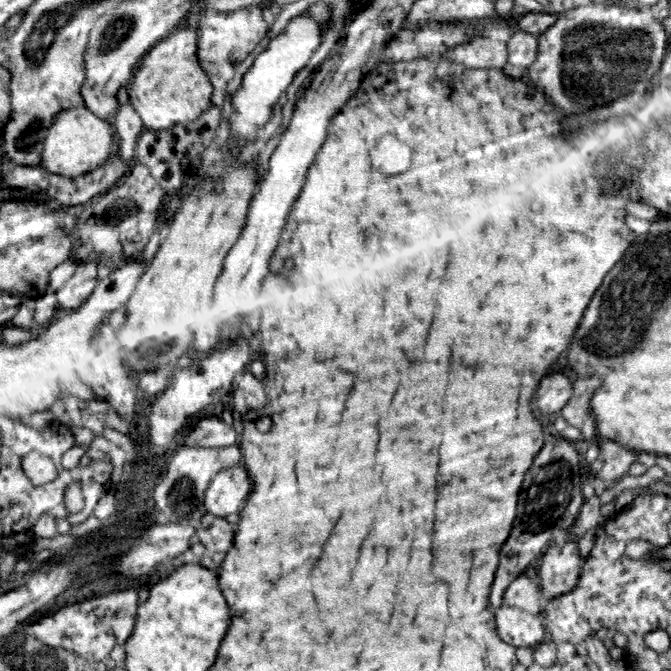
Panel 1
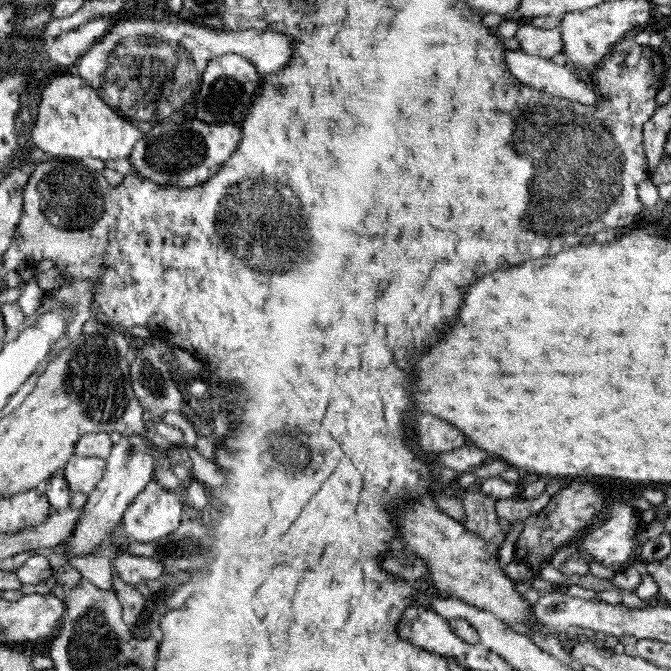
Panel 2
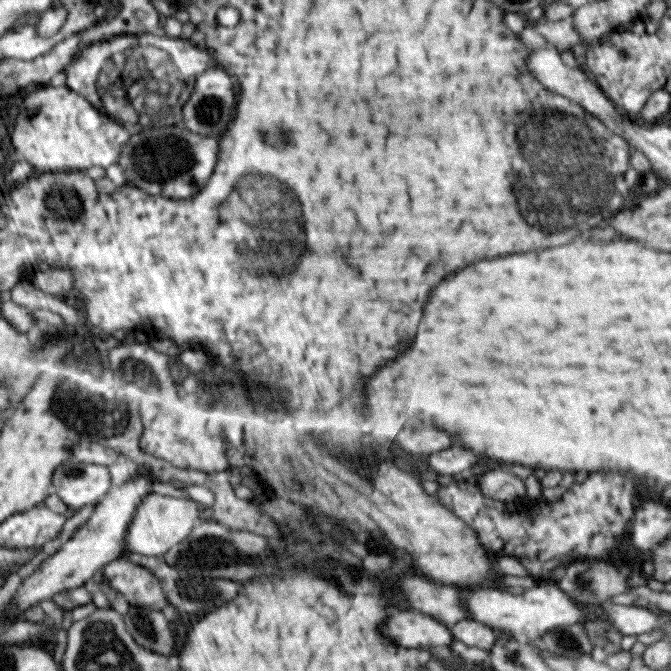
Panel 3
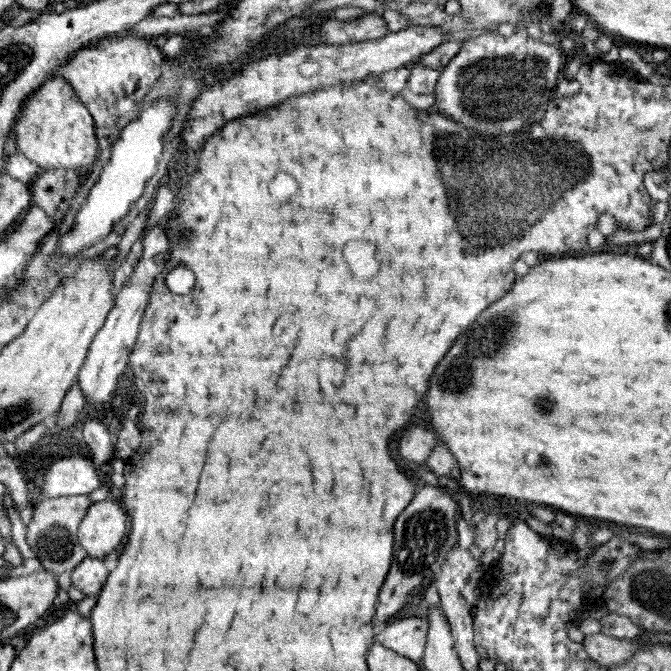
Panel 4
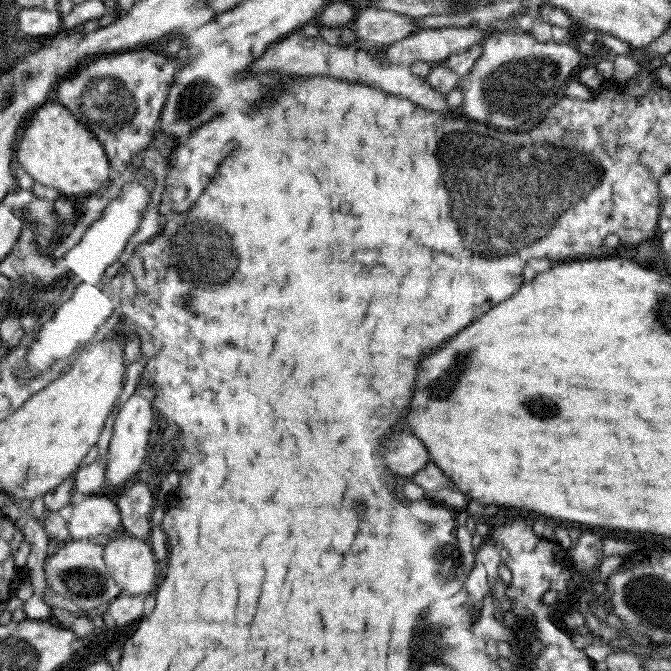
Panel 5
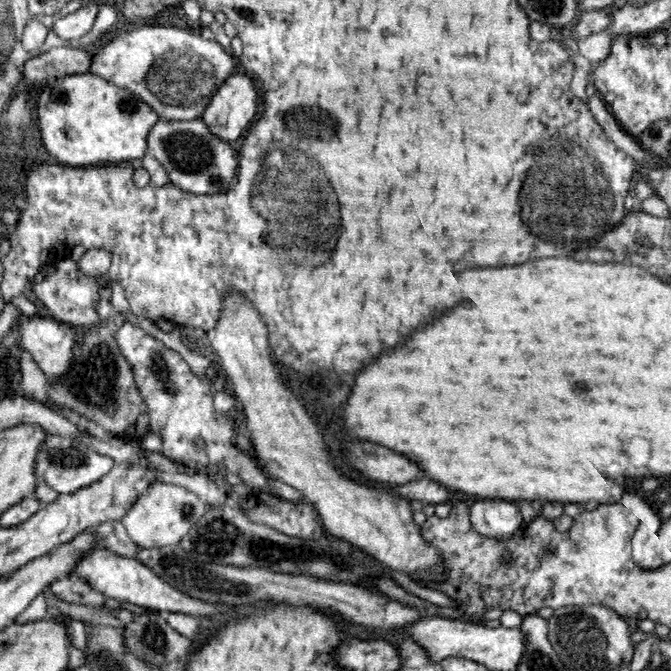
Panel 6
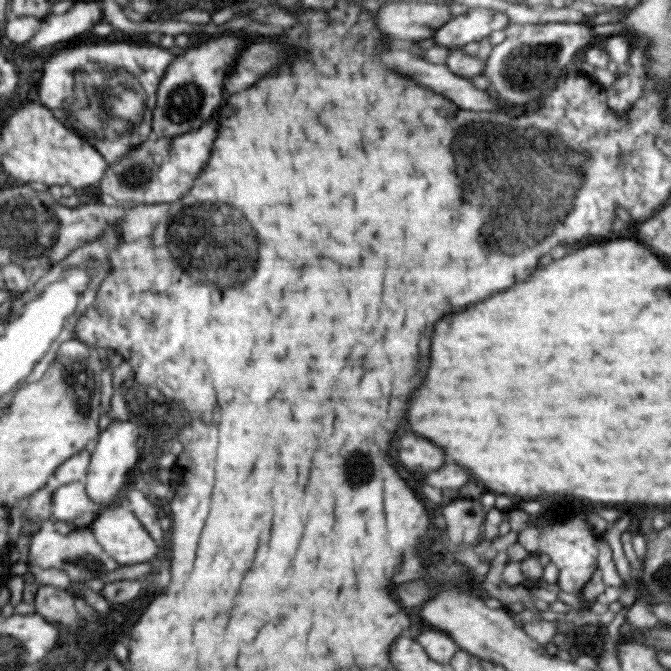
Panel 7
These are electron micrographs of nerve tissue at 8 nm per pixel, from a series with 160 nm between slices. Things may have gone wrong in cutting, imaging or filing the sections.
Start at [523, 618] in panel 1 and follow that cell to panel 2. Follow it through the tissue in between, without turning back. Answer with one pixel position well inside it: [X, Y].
[424, 628]

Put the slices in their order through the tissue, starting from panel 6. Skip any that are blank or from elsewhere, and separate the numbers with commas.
6, 3, 2, 7, 5, 4, 1

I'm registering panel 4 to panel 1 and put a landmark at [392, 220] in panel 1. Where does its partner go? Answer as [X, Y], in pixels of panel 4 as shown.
[281, 252]

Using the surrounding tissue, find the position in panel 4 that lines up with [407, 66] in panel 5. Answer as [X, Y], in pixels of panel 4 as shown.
[404, 63]

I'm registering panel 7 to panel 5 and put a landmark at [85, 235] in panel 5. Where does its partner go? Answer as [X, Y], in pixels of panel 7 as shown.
[89, 232]

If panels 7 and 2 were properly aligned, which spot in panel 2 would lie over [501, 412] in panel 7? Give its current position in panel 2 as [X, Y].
[538, 388]

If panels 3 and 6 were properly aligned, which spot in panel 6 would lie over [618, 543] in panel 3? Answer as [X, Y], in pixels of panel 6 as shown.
[610, 579]

